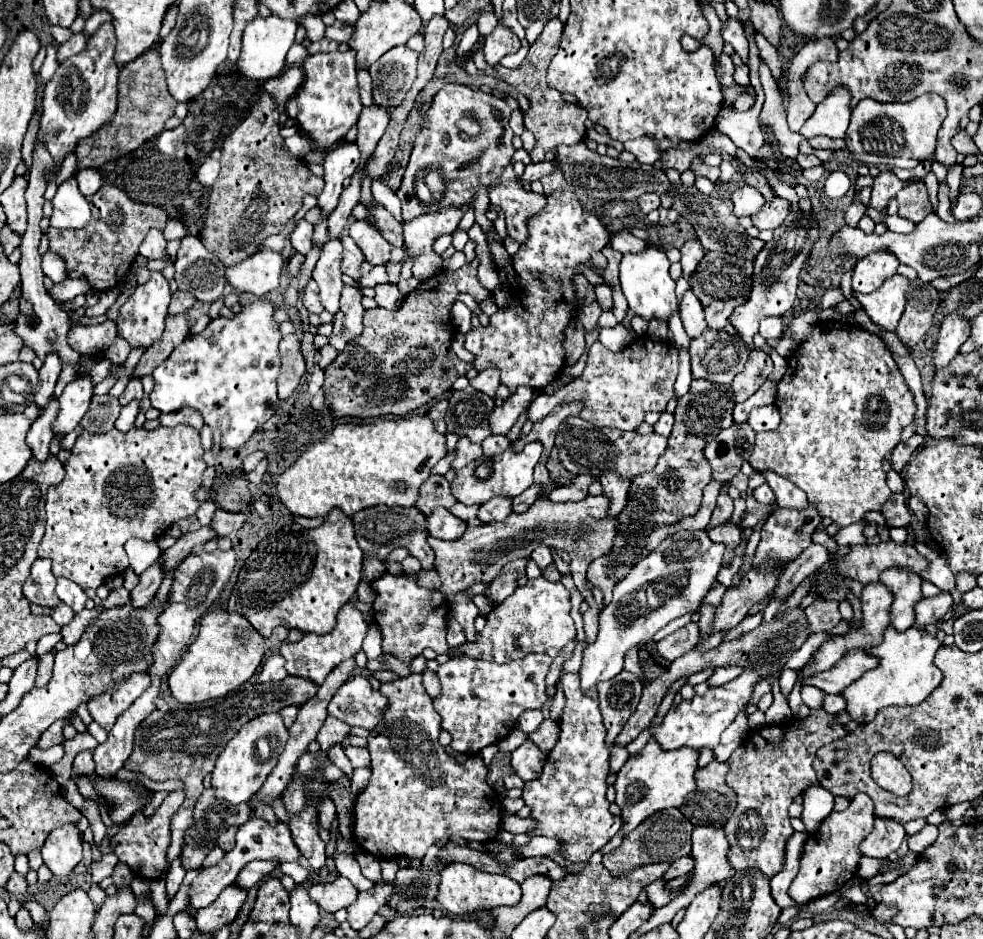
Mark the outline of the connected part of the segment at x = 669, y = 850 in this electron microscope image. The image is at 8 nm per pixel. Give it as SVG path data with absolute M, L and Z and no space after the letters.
M667 808L659 810L659 814L653 814L651 818L643 820L633 832L629 832L623 838L623 844L603 856L603 866L611 874L623 874L631 868L643 866L643 864L657 864L657 862L673 862L681 856L687 856L691 852L691 830L693 824L679 812L679 808Z

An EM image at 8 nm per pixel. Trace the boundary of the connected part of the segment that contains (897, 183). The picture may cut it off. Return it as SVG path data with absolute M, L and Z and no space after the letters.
M883 170L873 184L873 192L871 192L871 202L869 206L873 206L875 210L883 210L889 200L905 186L905 182L901 182L891 170Z

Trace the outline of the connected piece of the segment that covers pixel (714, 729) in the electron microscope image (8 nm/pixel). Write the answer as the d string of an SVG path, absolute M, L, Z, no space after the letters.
M745 670L735 680L709 688L703 696L693 696L693 700L683 700L679 706L671 708L663 720L661 726L653 730L653 738L661 744L663 750L675 750L675 748L715 748L719 744L719 738L723 730L737 718L739 712L743 712L749 706L749 700L753 696L755 684L761 682L761 674L757 670Z

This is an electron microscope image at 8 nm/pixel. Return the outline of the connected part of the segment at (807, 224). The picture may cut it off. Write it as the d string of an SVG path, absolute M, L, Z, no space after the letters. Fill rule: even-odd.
M791 214L789 220L773 232L773 240L765 244L765 248L759 252L755 260L753 270L753 288L743 306L737 306L731 316L731 324L735 324L735 330L743 338L747 350L755 350L753 336L759 332L759 322L769 316L783 316L787 310L795 304L797 284L799 284L799 272L803 264L809 258L809 252L817 240L817 226L813 220L807 220L803 214ZM791 228L795 230L795 236L791 238Z

